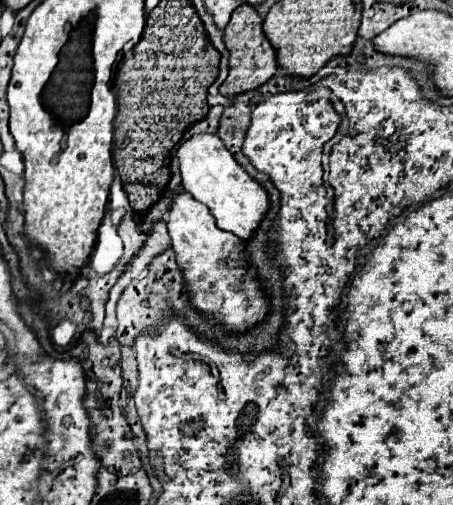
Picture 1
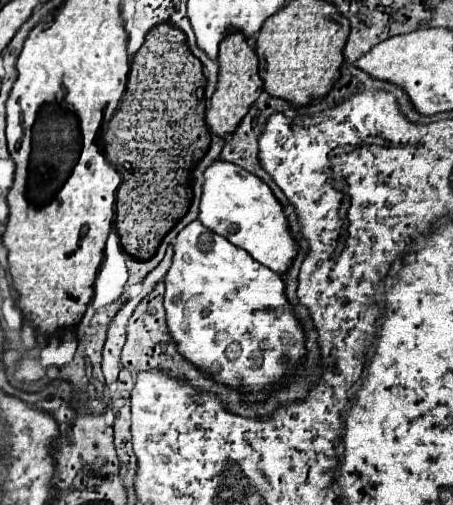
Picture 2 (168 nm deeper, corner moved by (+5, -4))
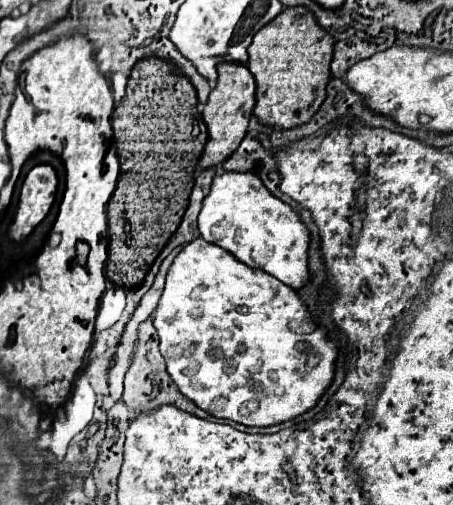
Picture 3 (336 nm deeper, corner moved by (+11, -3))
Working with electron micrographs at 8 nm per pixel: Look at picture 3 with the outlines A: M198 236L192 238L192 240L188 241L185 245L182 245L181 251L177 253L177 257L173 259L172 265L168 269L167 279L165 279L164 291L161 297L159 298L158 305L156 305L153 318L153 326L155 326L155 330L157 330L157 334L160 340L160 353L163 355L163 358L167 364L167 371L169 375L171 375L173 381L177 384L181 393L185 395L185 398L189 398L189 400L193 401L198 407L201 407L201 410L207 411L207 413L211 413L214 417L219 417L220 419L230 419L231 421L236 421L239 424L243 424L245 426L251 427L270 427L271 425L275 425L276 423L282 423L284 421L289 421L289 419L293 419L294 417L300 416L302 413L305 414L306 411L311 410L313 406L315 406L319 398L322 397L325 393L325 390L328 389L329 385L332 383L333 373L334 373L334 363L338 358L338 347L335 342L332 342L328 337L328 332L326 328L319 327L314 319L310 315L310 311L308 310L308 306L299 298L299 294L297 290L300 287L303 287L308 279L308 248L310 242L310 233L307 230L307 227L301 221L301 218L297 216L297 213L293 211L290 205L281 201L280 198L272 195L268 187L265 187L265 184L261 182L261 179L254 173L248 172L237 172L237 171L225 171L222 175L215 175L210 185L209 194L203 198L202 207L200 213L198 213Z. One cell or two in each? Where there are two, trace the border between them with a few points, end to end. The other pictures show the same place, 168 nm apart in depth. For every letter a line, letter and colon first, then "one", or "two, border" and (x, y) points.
A: two, border (199, 235), (214, 244), (222, 246), (247, 265), (272, 274), (296, 290)

